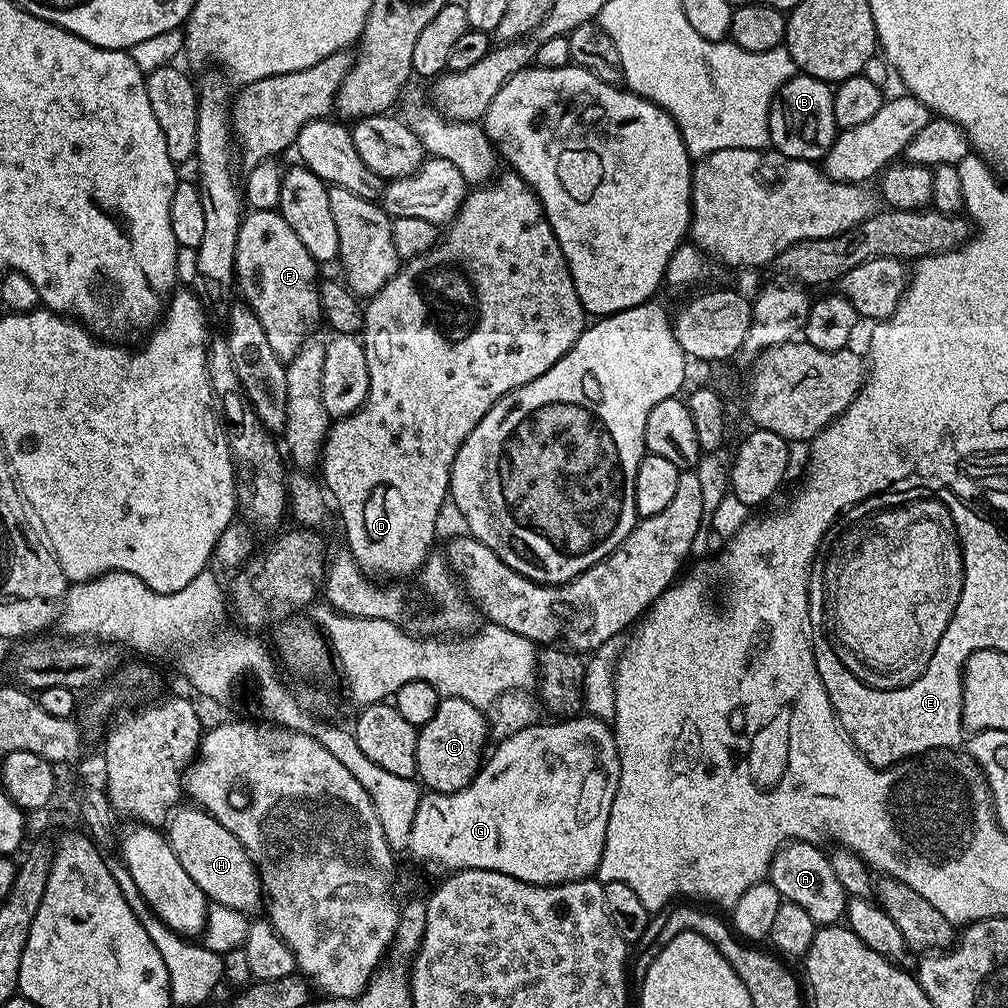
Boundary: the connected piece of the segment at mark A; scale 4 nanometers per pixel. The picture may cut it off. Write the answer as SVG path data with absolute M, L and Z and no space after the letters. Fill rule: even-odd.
M793 840L779 848L768 868L767 879L778 894L789 904L802 906L818 926L835 924L844 915L844 907L850 899L842 882L834 878L834 866L830 866L825 849L804 840Z

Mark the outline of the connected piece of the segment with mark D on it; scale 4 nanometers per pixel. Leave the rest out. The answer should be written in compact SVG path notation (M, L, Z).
M511 170L505 173L504 177L499 177L500 184L473 187L461 202L460 211L443 229L442 235L436 241L436 247L418 254L400 266L394 276L367 301L363 309L362 343L366 354L366 370L370 370L370 390L366 394L366 402L362 402L357 412L335 421L329 427L328 437L324 439L324 451L320 453L318 461L318 472L327 495L336 499L344 532L348 535L347 551L351 552L365 573L376 578L407 578L424 566L425 560L433 551L432 543L436 540L440 507L444 500L446 504L450 496L452 463L458 450L466 442L470 430L474 430L474 426L478 426L478 422L482 422L485 414L506 394L546 374L546 370L550 370L554 362L561 360L572 349L586 327L586 313L578 298L574 278L570 274L558 238L554 238L554 230L544 217L540 199L519 174Z

